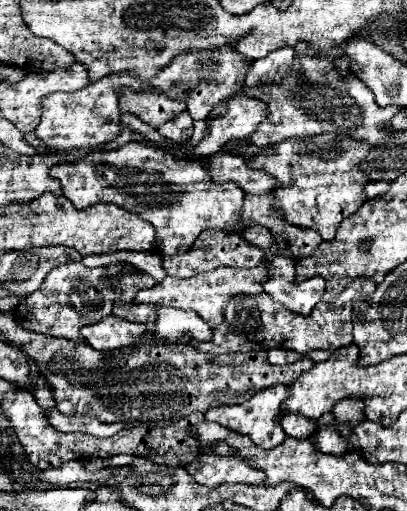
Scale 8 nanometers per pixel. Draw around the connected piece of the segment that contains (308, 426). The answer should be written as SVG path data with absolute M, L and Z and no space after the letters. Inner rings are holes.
M286 414L282 418L282 428L288 436L308 436L308 434L314 434L314 420L306 418L306 416L300 416L300 414Z

